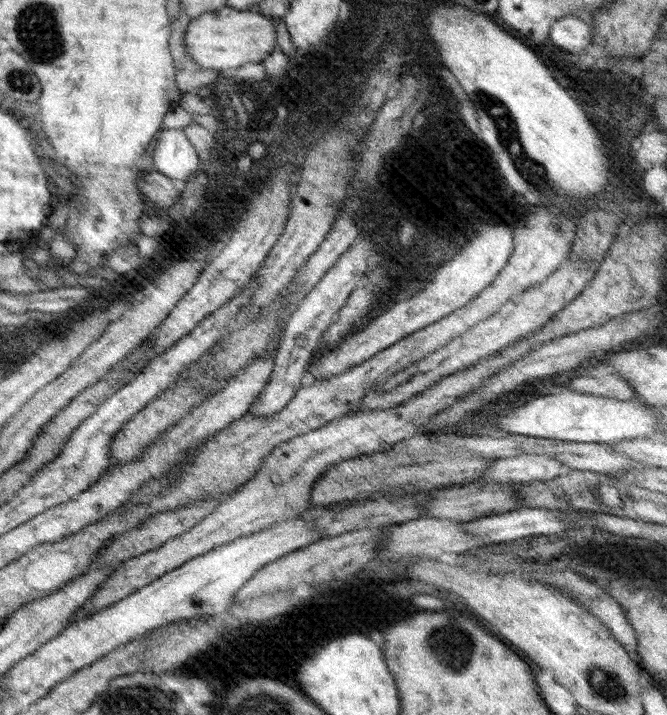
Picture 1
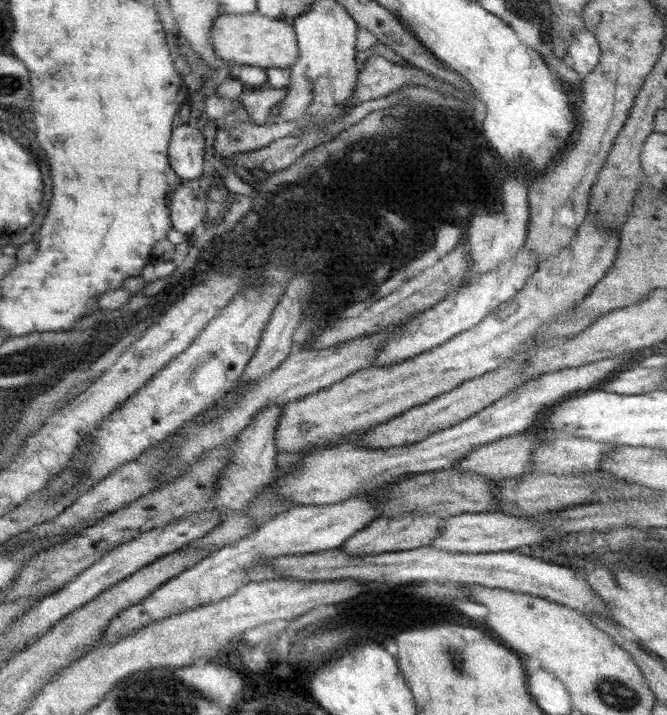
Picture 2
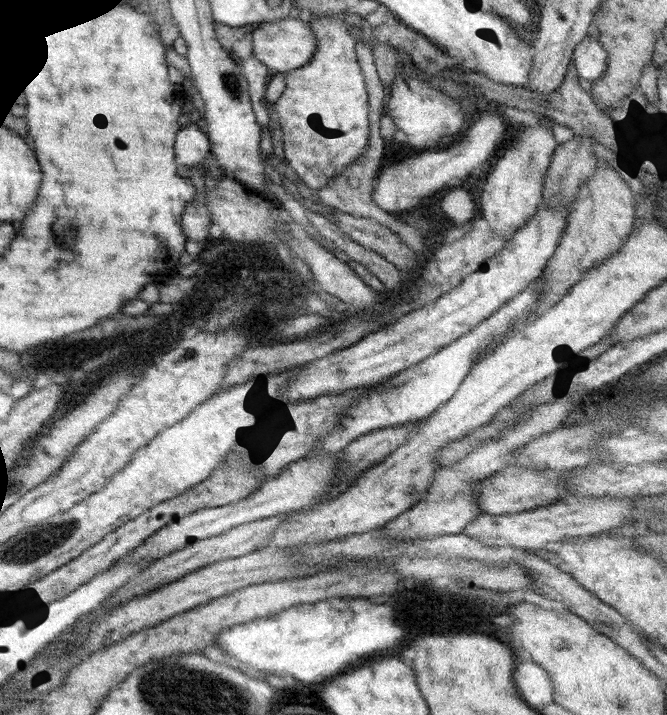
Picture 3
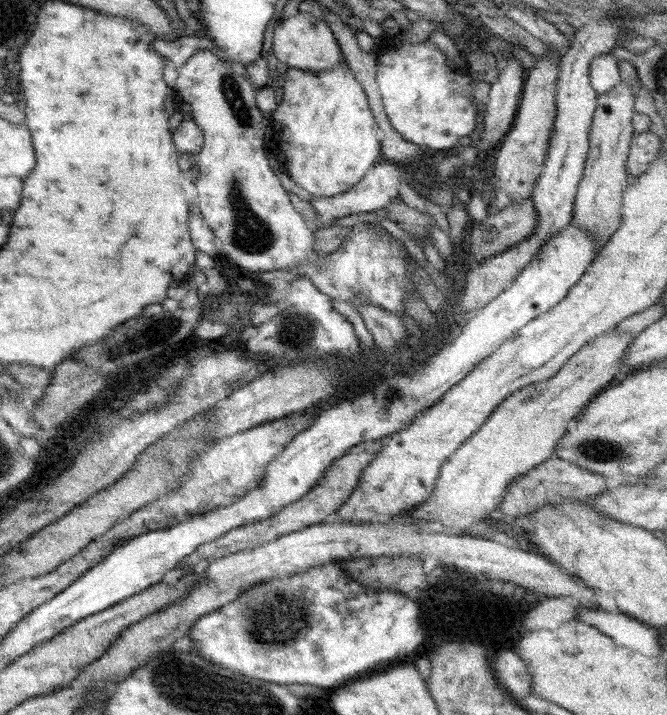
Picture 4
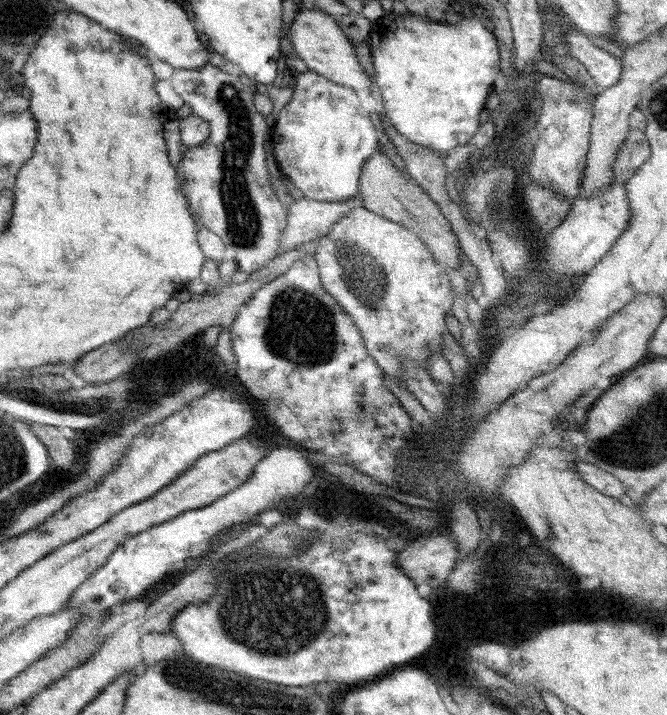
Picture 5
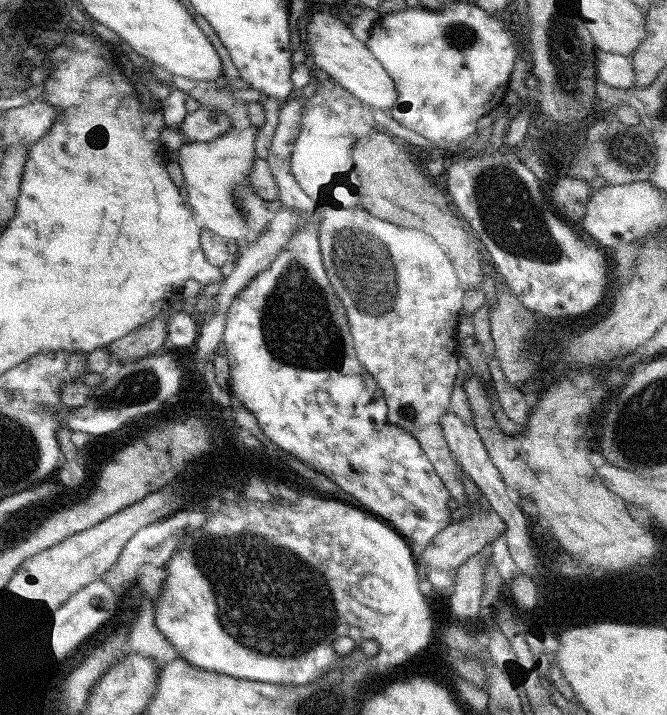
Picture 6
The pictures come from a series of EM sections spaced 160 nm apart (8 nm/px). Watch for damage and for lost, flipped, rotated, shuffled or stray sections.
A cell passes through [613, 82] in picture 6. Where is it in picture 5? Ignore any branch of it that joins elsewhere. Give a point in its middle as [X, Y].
[607, 70]

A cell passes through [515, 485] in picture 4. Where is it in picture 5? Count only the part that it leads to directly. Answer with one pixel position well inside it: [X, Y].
[601, 480]

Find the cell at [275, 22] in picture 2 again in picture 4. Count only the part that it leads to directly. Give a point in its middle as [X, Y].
[304, 43]

